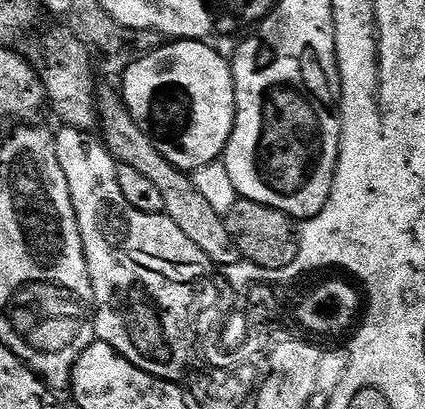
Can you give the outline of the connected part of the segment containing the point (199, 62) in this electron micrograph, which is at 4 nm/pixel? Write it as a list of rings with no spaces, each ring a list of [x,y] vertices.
[[[197,39],[164,42],[163,46],[144,59],[138,59],[121,76],[123,102],[137,126],[150,137],[153,145],[157,145],[161,157],[188,173],[196,171],[201,165],[216,162],[222,156],[235,124],[235,78],[230,62],[222,59],[211,45]]]

